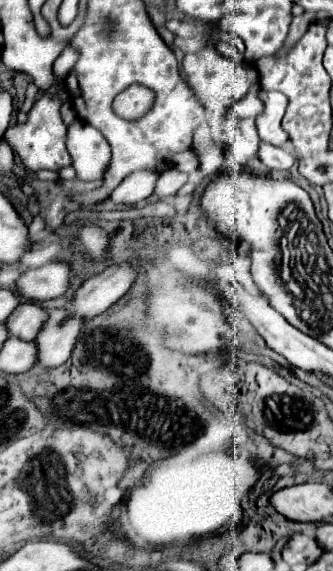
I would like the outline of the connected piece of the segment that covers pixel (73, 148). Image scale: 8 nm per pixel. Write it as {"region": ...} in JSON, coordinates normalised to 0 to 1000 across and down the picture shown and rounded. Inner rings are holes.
{"region":[[[222,210],[204,221],[198,256],[216,273],[216,291],[240,315],[306,315],[333,278],[333,259],[312,238],[258,217],[252,210]]]}

